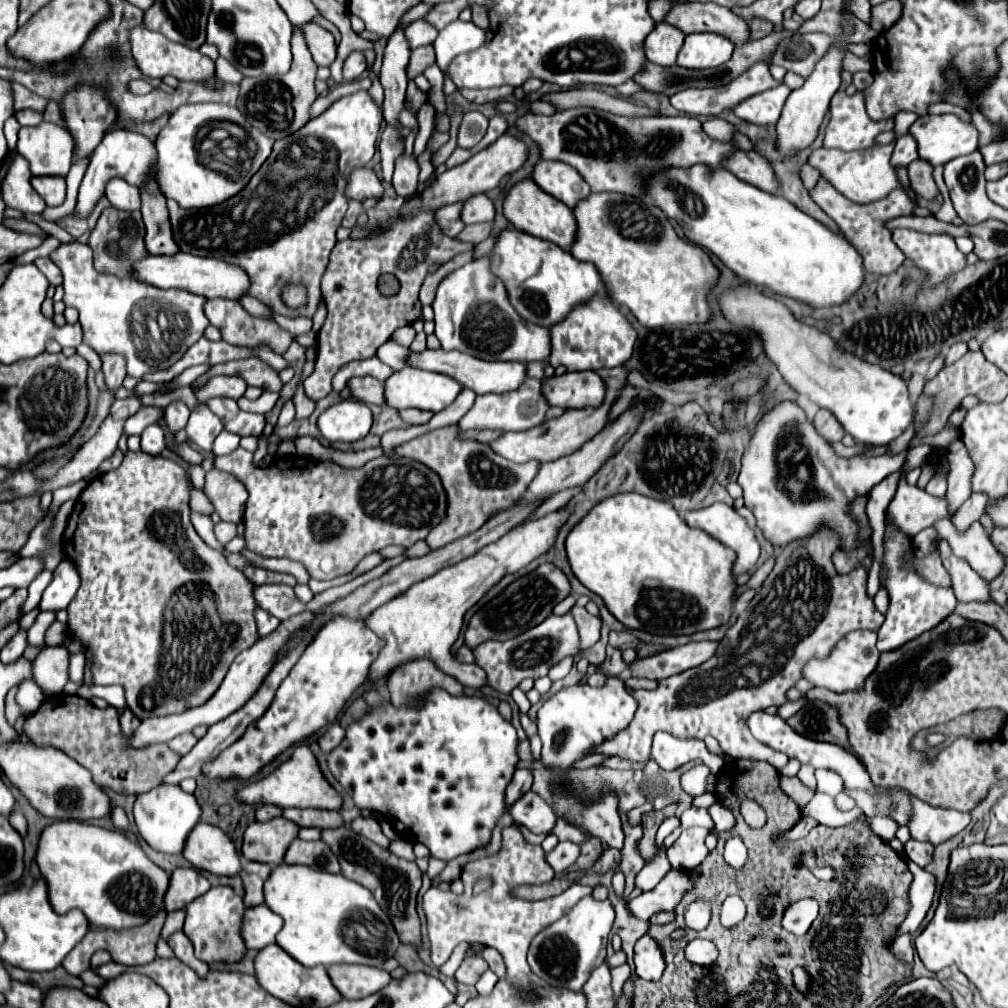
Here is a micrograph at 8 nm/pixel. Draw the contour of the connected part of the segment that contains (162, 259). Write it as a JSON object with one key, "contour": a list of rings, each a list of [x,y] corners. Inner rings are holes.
{"contour":[[[175,253],[175,255],[159,255],[159,257],[149,255],[135,265],[133,275],[137,281],[151,283],[155,287],[163,287],[163,289],[179,287],[195,295],[203,295],[207,299],[223,297],[237,301],[249,291],[249,275],[245,275],[245,269],[213,257],[193,257],[191,253]]]}

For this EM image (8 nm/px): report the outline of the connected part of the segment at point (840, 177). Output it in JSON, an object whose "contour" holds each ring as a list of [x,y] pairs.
{"contour":[[[895,141],[889,143],[889,145],[885,145],[885,147],[869,147],[865,151],[851,151],[851,153],[849,151],[847,153],[845,151],[837,151],[837,149],[817,149],[817,151],[811,153],[809,163],[815,169],[819,169],[821,177],[825,181],[829,181],[841,195],[845,195],[853,203],[867,205],[867,203],[885,199],[895,189],[903,189],[909,195],[909,199],[913,199],[913,203],[915,203],[917,195],[913,195],[913,191],[907,189],[899,181],[897,171],[889,163],[893,147],[895,147]]]}

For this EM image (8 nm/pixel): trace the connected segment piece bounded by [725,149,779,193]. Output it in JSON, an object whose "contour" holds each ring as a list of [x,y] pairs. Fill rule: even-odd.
{"contour":[[[737,149],[729,159],[725,159],[725,169],[731,171],[735,177],[767,191],[767,193],[777,193],[779,183],[775,179],[775,173],[769,165],[769,161],[755,151],[743,151]]]}

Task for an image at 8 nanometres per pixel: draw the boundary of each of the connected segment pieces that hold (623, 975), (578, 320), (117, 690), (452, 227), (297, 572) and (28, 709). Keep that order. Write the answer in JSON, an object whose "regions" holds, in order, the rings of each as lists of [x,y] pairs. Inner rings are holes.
{"regions":[[[[627,963],[615,967],[613,971],[611,971],[611,985],[612,989],[615,989],[615,997],[619,999],[619,993],[622,992],[622,987],[625,981],[630,977],[631,969]]],[[[595,295],[593,299],[589,299],[589,303],[573,307],[573,311],[561,323],[549,329],[549,333],[551,355],[547,361],[551,367],[565,365],[567,371],[597,371],[601,367],[619,367],[631,357],[633,345],[637,341],[637,331],[633,329],[633,325],[605,295]]],[[[93,685],[89,689],[91,697],[99,697],[103,701],[107,701],[111,707],[115,709],[123,709],[125,707],[125,691],[119,685],[109,685],[109,687],[101,687],[101,685]]],[[[453,203],[453,205],[445,205],[443,209],[439,209],[435,213],[435,219],[437,219],[437,225],[441,227],[441,231],[445,235],[449,235],[451,238],[455,238],[455,235],[465,227],[463,221],[461,221],[461,205],[463,203]]],[[[243,549],[241,551],[247,559],[251,559],[257,567],[263,567],[263,569],[271,569],[271,571],[279,571],[279,573],[289,573],[297,579],[297,583],[307,583],[309,581],[309,573],[307,569],[297,563],[297,561],[291,561],[291,559],[263,559],[255,553],[251,553],[249,549]]],[[[23,683],[19,687],[19,693],[17,693],[17,701],[21,705],[21,711],[23,713],[33,713],[37,711],[37,707],[45,701],[45,697],[41,697],[41,689],[35,687],[33,683]]]]}

